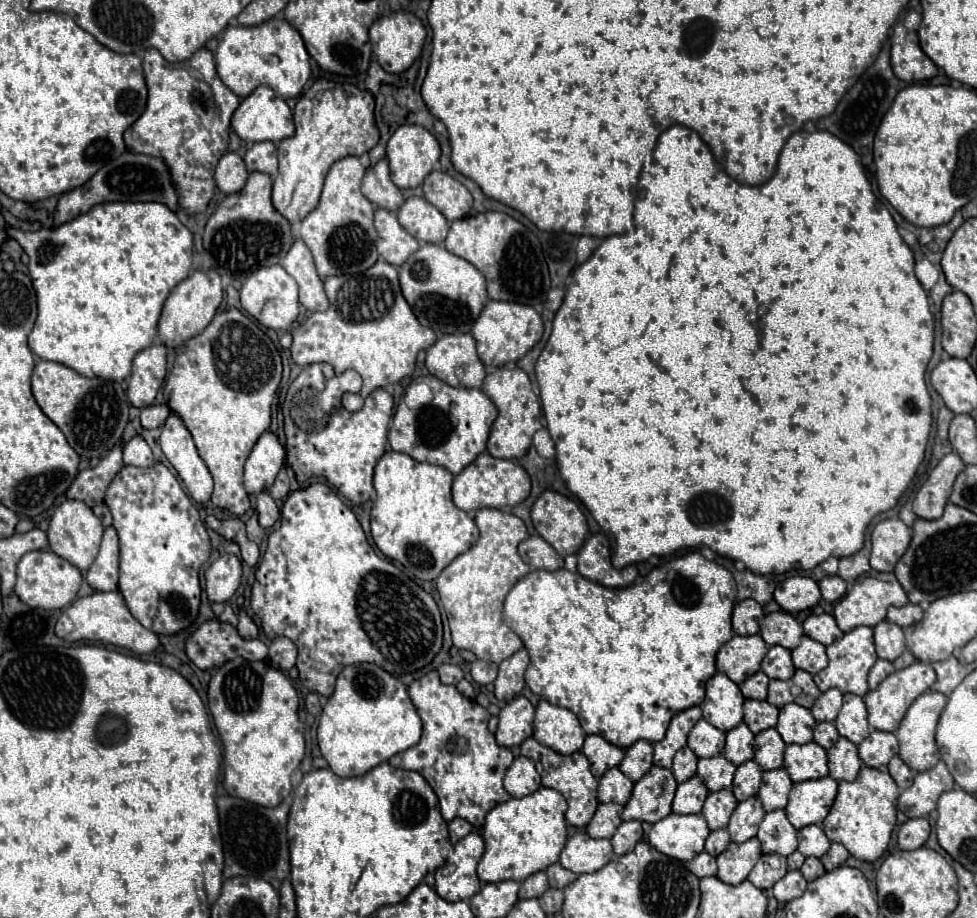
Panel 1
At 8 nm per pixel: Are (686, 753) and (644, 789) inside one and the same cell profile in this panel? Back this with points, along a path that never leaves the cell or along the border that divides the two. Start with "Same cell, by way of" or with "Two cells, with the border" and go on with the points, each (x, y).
Two cells, with the border (671, 770), (678, 784)

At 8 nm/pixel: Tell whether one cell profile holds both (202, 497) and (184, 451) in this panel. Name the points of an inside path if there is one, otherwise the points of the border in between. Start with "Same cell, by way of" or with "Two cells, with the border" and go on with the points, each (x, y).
Same cell, by way of (193, 483)

